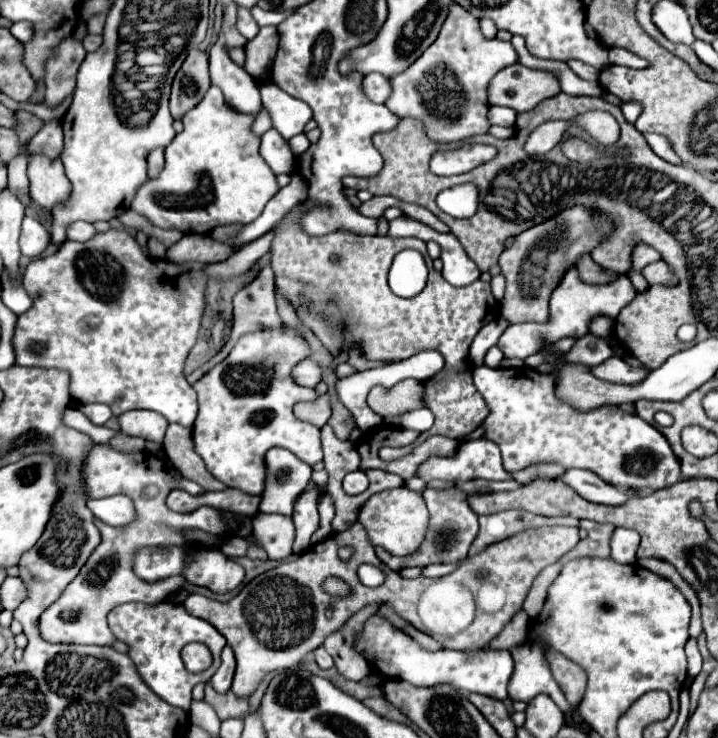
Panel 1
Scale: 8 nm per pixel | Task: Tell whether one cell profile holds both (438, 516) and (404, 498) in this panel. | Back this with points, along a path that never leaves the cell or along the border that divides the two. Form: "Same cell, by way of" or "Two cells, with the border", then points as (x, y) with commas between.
Two cells, with the border (396, 556), (403, 557), (412, 554), (417, 550), (418, 545), (422, 544), (422, 539), (426, 536), (429, 511), (422, 492)

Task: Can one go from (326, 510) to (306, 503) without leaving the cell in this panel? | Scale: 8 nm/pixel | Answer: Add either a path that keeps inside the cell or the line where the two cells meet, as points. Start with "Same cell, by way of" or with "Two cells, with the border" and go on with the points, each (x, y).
Two cells, with the border (312, 545), (311, 538), (313, 537), (313, 534), (321, 526), (321, 516), (319, 514), (318, 501)

